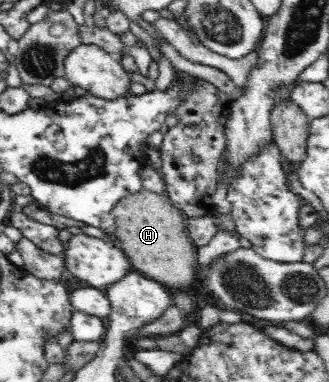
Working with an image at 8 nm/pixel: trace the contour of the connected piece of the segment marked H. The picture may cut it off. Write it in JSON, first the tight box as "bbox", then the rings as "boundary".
{"bbox":[112,188,199,292],"boundary":[[[144,188],[120,197],[112,207],[113,234],[122,243],[135,271],[159,281],[172,292],[185,291],[199,275],[196,254],[198,246],[190,241],[185,227],[186,216],[176,208],[166,193],[156,194]]]}

